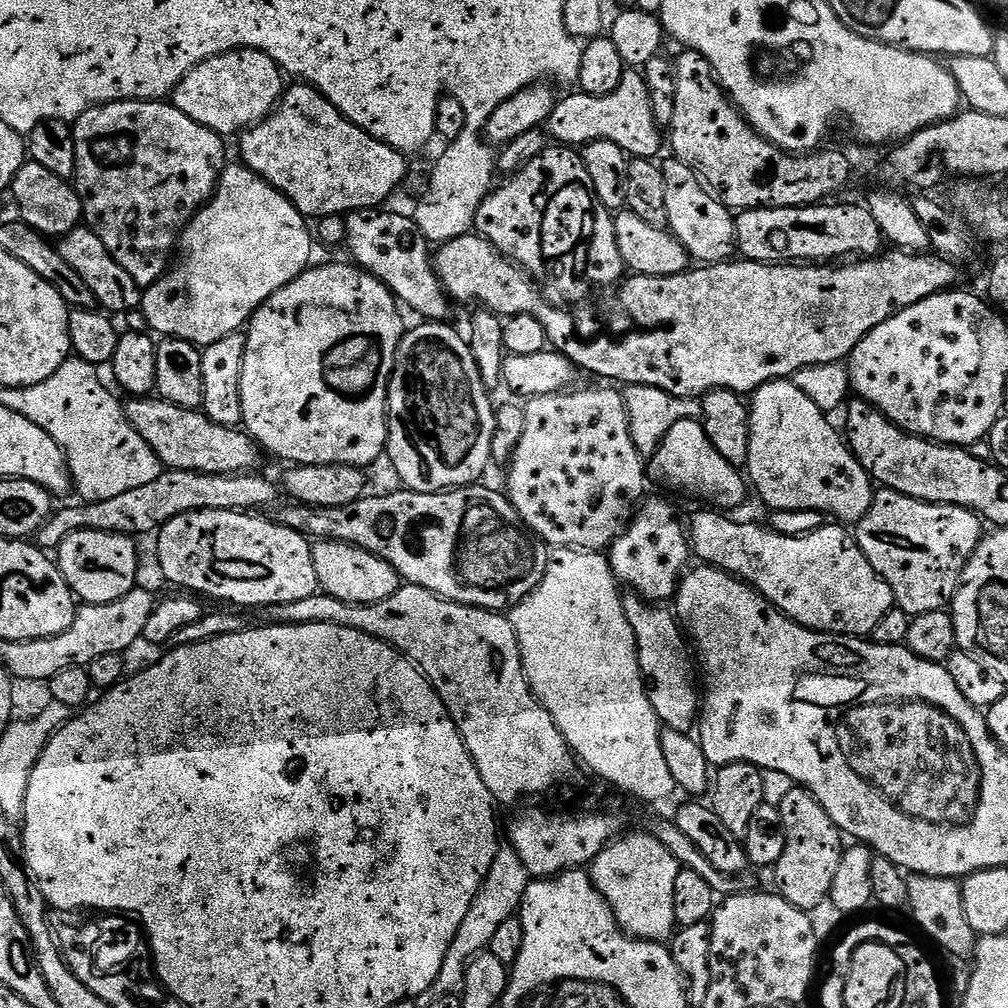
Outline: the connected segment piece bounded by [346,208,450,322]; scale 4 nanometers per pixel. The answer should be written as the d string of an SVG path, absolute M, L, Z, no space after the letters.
M363 208L361 212L353 212L347 217L346 248L352 251L351 259L371 276L382 281L405 309L413 308L420 318L428 322L447 321L450 297L441 288L436 276L429 240L420 233L411 215L384 211Z

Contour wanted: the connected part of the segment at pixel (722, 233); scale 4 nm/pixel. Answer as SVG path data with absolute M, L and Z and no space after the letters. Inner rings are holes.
M675 158L663 161L662 178L666 178L666 214L672 235L682 242L689 257L701 265L723 264L733 259L736 246L736 216L720 203L706 187L699 174L686 162Z

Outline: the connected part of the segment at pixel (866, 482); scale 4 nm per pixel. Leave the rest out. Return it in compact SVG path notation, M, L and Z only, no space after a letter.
M791 379L771 380L757 388L751 393L748 409L750 450L746 476L772 512L814 510L856 526L870 510L874 481L848 449L845 437L841 433L839 436L828 420Z

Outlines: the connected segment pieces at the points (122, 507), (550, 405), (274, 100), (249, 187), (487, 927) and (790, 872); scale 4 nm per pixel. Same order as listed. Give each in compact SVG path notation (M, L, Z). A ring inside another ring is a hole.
M173 468L171 470L161 471L158 478L154 478L154 482L146 482L146 486L138 486L138 490L126 490L126 494L118 494L115 498L106 498L102 502L94 502L89 504L87 502L81 503L81 508L64 508L61 510L53 511L52 517L44 524L43 528L38 533L38 544L41 549L52 550L59 549L60 543L64 541L67 536L75 532L83 532L85 530L90 532L116 532L119 536L130 536L133 538L141 538L140 536L151 537L153 534L159 533L160 529L164 527L166 522L170 522L174 518L178 518L187 512L205 512L206 510L226 510L227 512L242 512L245 514L255 513L257 510L264 510L260 508L268 508L276 500L276 488L264 476L256 476L257 474L237 474L235 476L223 476L222 474L206 474L205 472L191 472L190 470L178 470Z
M612 386L600 387L604 388L577 387L549 396L531 397L524 408L526 430L522 430L522 442L518 442L518 450L506 468L508 499L524 519L529 532L552 548L579 548L581 552L603 553L622 535L626 522L632 519L646 496L646 460L632 437L624 393L615 392Z
M235 48L232 52L223 52L217 56L211 56L206 62L194 66L182 82L172 91L170 102L182 114L194 118L202 126L206 126L211 132L216 132L221 138L235 137L245 130L260 124L271 116L276 110L276 105L280 103L281 96L286 91L285 73L280 71L278 65L273 62L264 52L259 52L253 48Z
M229 163L224 171L221 172L220 181L216 183L216 191L213 192L212 199L193 216L190 223L188 223L183 232L181 232L178 241L178 255L175 257L174 263L155 284L143 289L139 309L141 314L146 318L149 329L151 329L157 337L185 340L197 346L218 342L218 338L226 338L226 334L234 334L235 332L241 331L256 311L259 310L268 299L274 294L278 294L278 290L282 290L282 286L294 282L294 278L298 278L303 272L307 272L313 263L312 244L314 245L314 232L310 227L309 221L279 190L274 186L270 186L270 182L266 182L261 176L254 174L254 170L250 170L244 163L235 163L236 164Z
M501 847L496 853L494 862L490 866L462 926L458 926L458 934L454 934L454 942L450 942L450 950L446 950L442 970L434 985L437 993L456 994L463 989L468 963L487 949L490 938L494 938L495 932L502 927L502 922L506 922L511 916L519 913L520 903L526 894L529 883L530 877L526 866L522 866L522 858L518 858L518 854L512 847Z
M793 786L779 809L782 826L786 830L786 850L782 850L782 858L778 858L774 865L775 887L790 906L812 914L823 900L825 903L830 897L830 886L834 886L834 874L838 870L838 862L842 862L846 840L830 814L822 810L814 794L805 788Z

